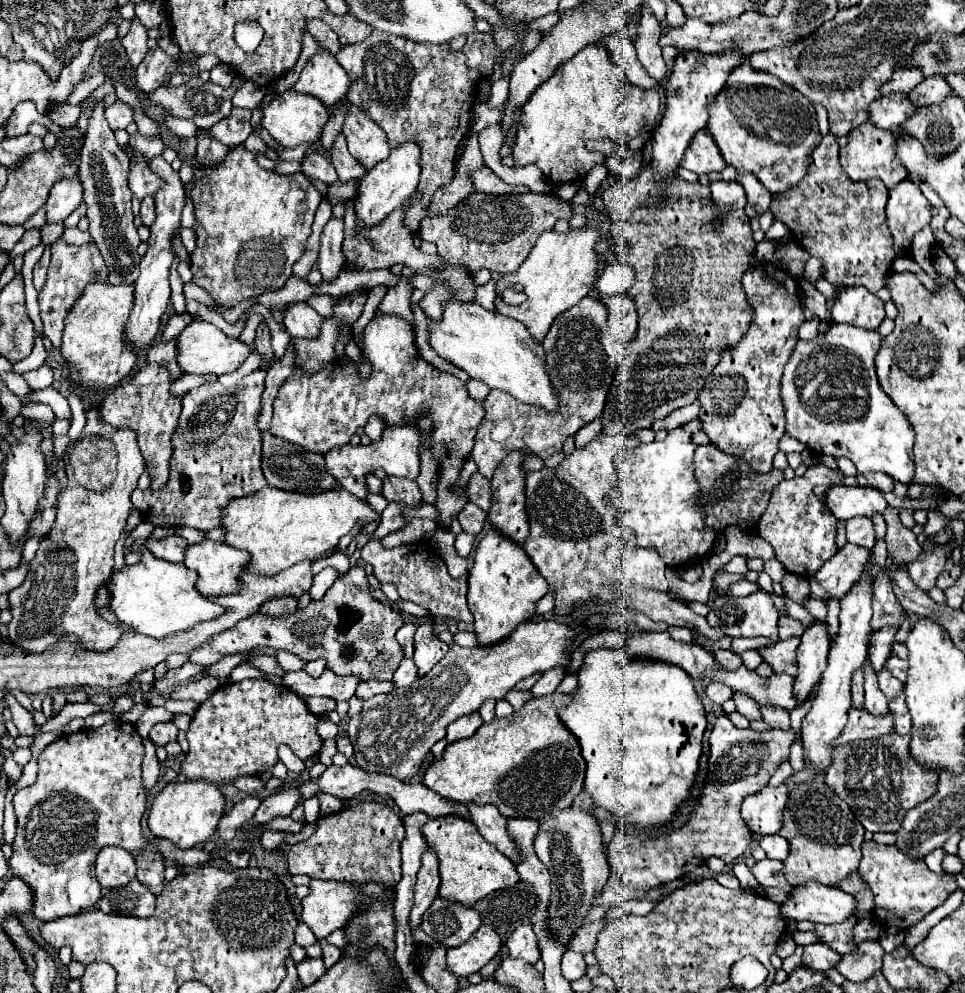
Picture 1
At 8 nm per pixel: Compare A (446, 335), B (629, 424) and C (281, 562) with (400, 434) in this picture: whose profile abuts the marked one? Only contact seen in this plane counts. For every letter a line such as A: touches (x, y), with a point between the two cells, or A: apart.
A: apart
B: apart
C: touches (352, 493)

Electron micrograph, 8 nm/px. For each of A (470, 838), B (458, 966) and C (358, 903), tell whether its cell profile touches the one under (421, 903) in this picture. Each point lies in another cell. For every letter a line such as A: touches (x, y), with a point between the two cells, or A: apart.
A: touches (438, 869)
B: apart
C: apart

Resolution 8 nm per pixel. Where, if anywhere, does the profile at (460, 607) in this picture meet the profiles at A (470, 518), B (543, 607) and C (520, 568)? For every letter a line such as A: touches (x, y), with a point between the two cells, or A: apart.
A: apart
B: apart
C: touches (467, 599)

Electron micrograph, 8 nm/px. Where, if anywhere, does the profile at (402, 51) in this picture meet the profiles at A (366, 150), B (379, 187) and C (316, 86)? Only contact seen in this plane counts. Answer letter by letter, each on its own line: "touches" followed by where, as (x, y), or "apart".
A: touches (374, 122)
B: touches (418, 165)
C: touches (346, 74)

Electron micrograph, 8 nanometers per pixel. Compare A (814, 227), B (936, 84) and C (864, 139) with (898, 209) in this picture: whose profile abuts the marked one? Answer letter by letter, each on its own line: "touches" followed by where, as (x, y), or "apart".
A: touches (888, 225)
B: apart
C: touches (897, 184)

